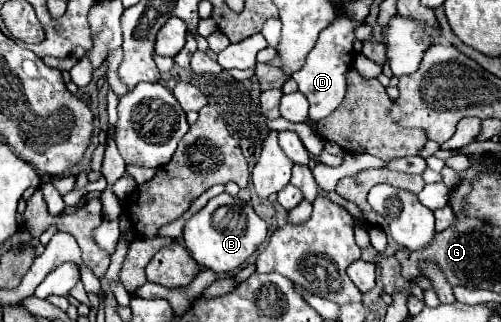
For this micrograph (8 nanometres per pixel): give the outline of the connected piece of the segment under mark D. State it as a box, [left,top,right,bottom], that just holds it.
[292,18,358,120]

